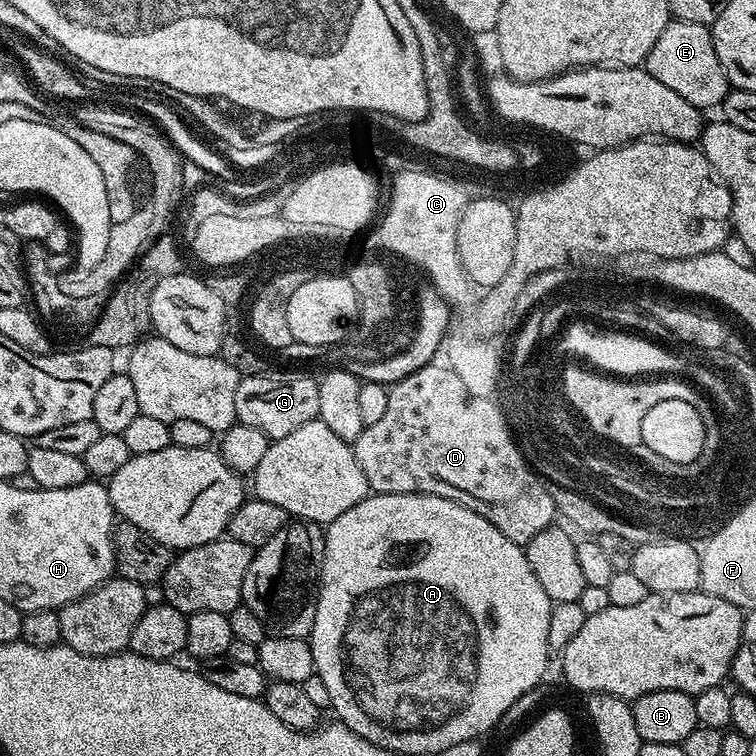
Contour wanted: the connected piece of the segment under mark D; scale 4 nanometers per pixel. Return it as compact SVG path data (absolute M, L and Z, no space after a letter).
M433 362L391 385L388 389L390 403L382 419L367 425L354 441L358 466L362 466L362 474L366 474L366 482L373 493L421 492L438 498L450 498L450 502L458 502L466 506L466 510L482 514L482 518L502 530L510 542L523 546L530 486L537 474L522 454L517 454L509 444L504 424L489 397L480 397L482 404L472 404L476 402L476 396L473 400L468 398L470 390L458 386L462 381L450 367Z

